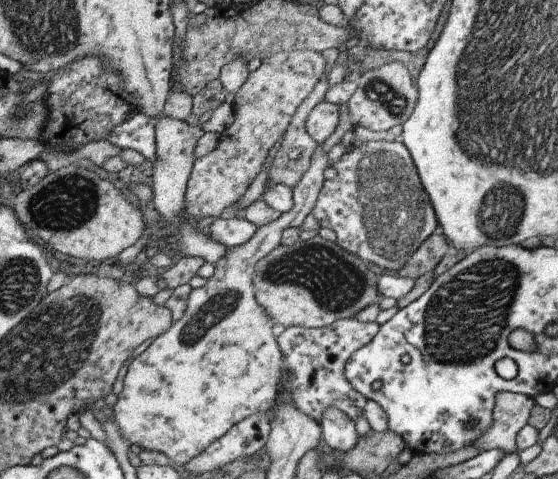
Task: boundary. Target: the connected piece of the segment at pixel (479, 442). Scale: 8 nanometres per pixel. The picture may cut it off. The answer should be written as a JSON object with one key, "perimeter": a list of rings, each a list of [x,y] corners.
{"perimeter":[[[501,391],[495,393],[494,405],[490,414],[491,427],[475,434],[469,446],[476,447],[479,453],[495,449],[503,456],[516,452],[515,436],[523,428],[534,405],[532,398],[519,393]]]}

